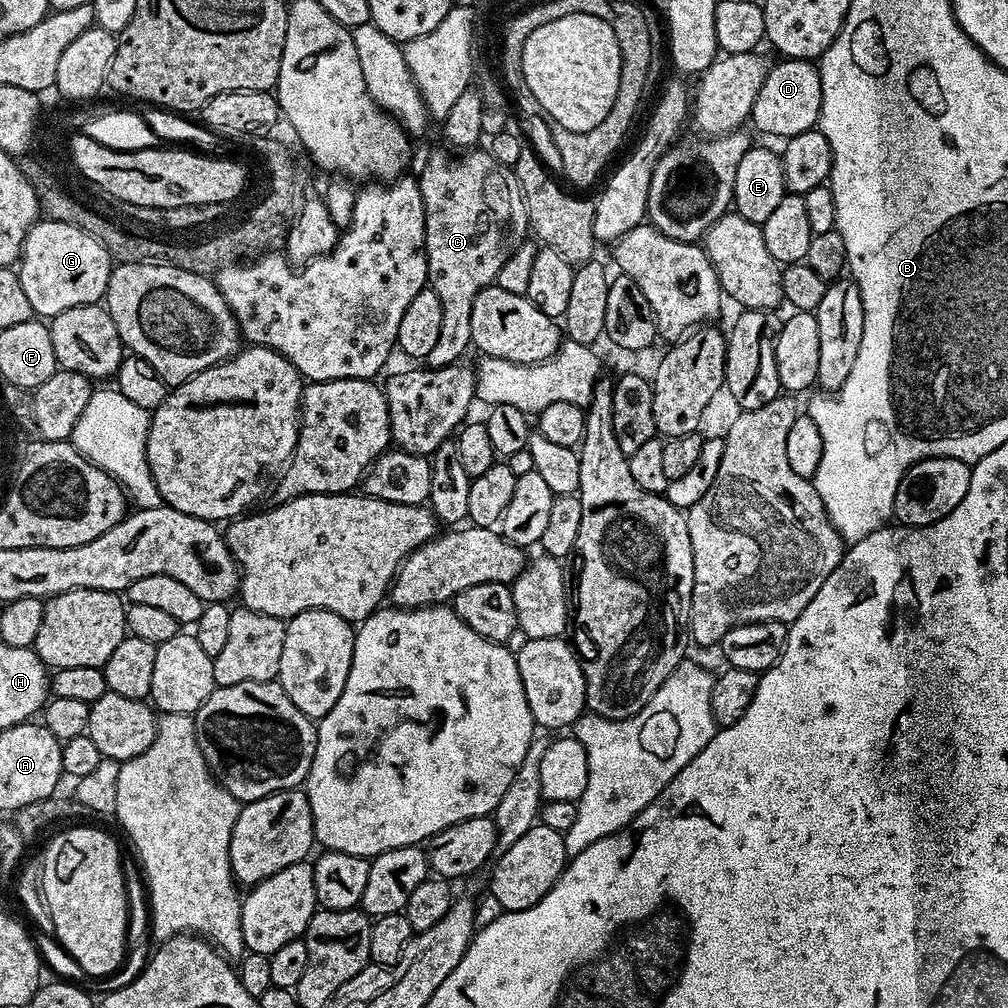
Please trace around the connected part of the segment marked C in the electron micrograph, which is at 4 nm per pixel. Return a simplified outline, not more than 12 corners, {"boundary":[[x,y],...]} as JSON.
{"boundary":[[488,150],[418,172],[430,368],[473,347],[470,310],[525,243],[515,171]]}

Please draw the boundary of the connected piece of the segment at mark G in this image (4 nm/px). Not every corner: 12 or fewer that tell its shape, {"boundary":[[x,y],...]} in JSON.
{"boundary":[[33,224],[18,261],[40,318],[108,295],[112,255],[78,226]]}

